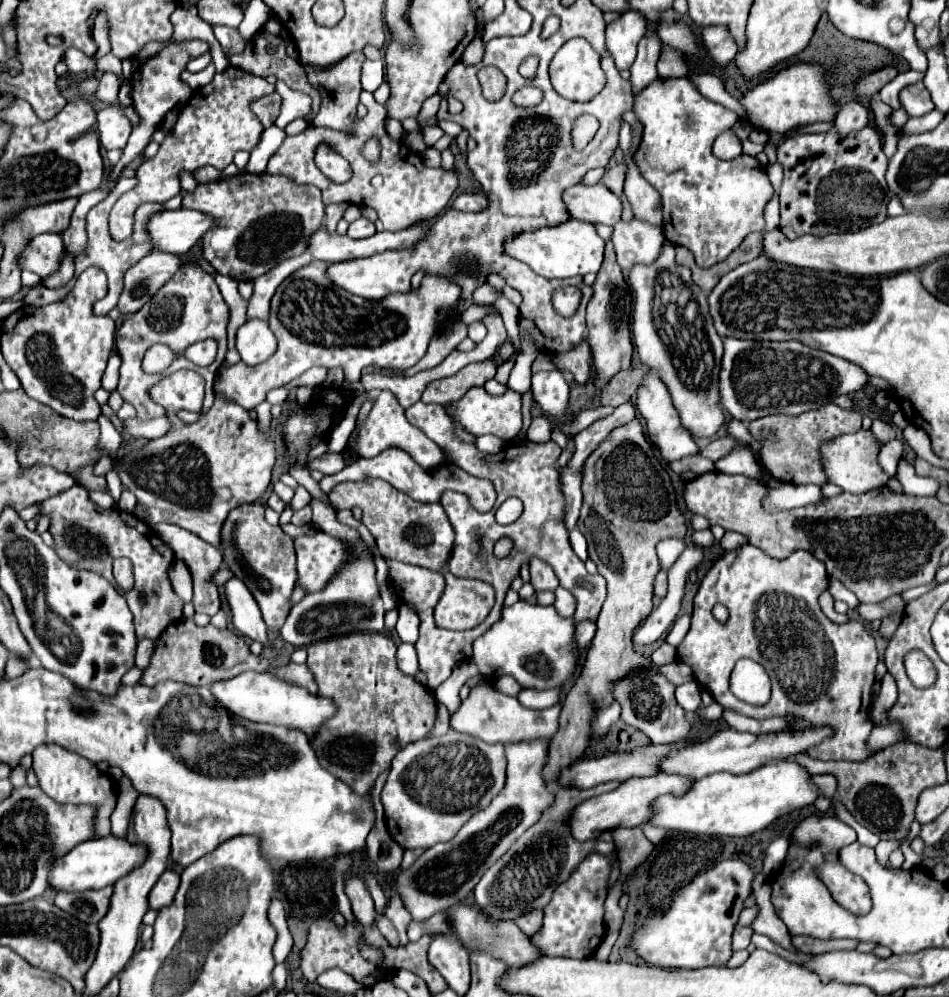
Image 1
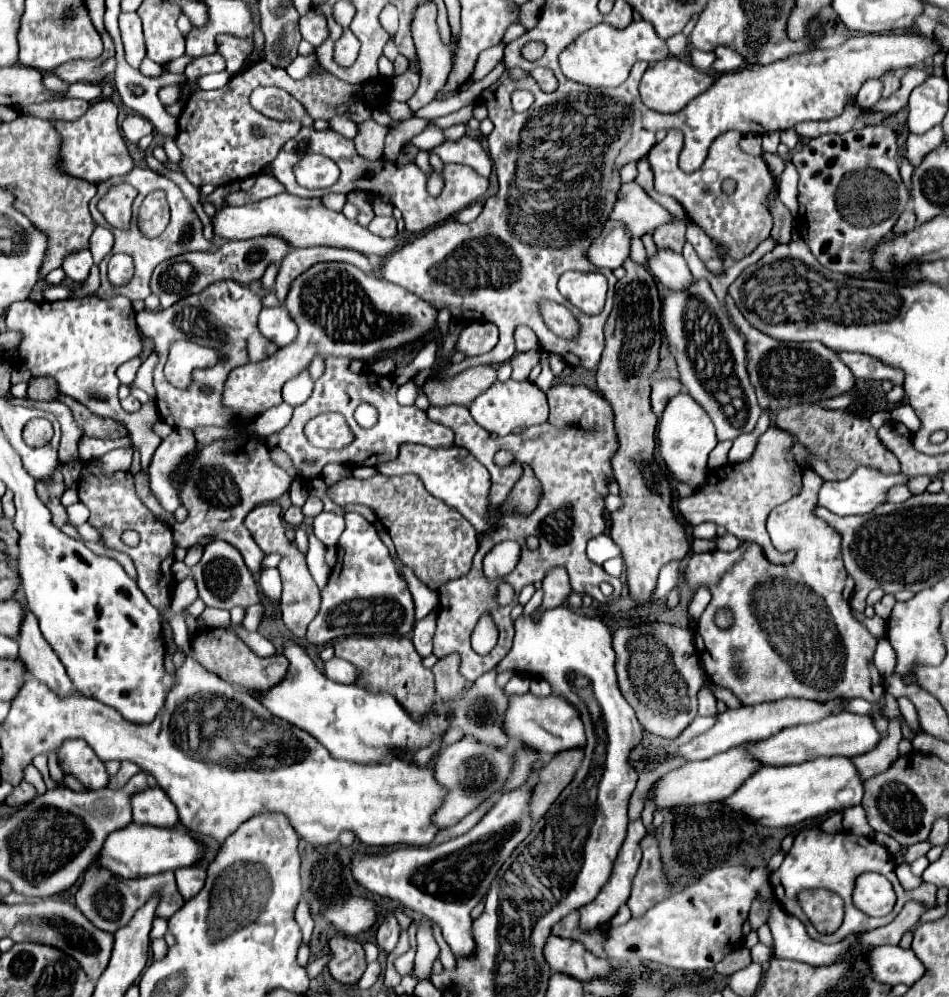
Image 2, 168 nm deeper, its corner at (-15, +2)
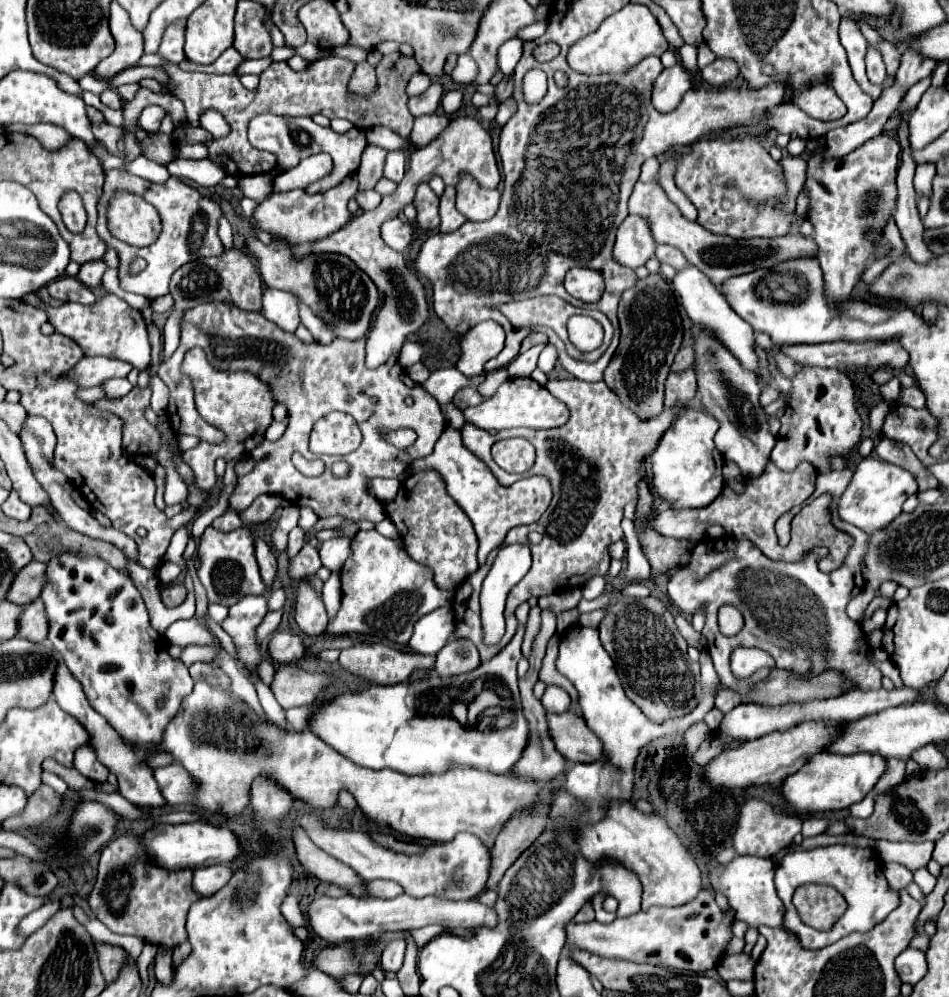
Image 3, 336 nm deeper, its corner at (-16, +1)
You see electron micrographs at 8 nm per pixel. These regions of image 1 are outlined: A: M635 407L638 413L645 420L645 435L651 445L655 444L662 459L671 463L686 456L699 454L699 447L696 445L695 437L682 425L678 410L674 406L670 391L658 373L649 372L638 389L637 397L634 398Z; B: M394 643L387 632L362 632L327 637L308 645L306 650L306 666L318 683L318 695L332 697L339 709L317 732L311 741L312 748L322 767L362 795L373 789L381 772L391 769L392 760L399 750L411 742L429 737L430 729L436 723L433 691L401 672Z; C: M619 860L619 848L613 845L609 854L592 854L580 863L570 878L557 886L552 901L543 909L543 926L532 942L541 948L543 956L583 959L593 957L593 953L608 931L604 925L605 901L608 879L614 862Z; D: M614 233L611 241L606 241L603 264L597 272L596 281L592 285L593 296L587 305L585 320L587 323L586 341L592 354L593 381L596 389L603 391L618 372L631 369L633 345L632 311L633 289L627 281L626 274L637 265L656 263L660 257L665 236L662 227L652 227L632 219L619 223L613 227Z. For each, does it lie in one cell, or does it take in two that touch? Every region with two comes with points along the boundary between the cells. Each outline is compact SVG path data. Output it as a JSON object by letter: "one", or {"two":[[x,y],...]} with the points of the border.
{"A":"one","B":"one","C":"one","D":{"two":[[611,241],[617,264],[625,274]]}}

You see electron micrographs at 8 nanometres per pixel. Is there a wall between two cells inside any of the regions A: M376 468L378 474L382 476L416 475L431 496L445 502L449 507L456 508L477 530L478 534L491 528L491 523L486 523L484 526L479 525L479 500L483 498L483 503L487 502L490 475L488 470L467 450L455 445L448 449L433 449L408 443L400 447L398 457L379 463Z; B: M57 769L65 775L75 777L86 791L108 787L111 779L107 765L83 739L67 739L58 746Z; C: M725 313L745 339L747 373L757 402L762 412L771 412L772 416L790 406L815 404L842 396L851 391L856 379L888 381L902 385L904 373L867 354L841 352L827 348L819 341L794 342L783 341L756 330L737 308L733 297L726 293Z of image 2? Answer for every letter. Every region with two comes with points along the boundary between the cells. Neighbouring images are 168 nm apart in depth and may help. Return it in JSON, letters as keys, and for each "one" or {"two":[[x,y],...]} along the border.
{"A":"one","B":"one","C":{"two":[[839,353],[838,356],[849,368],[855,379]]}}

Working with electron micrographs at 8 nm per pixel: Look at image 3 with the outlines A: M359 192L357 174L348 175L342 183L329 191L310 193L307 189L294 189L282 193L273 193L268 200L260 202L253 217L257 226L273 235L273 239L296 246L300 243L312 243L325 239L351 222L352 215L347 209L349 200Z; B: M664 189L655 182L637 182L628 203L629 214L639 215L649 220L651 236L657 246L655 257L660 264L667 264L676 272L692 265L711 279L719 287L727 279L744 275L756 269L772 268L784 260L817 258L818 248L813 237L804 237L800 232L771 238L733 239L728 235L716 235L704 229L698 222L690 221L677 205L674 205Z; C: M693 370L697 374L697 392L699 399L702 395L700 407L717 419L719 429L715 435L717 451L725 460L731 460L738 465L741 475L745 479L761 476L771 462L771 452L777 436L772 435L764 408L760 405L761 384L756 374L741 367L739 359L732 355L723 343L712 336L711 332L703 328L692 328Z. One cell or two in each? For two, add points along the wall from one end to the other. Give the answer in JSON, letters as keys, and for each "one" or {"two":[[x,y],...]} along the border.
{"A":"one","B":{"two":[[657,244],[662,243],[675,246],[689,264]]},"C":"one"}

